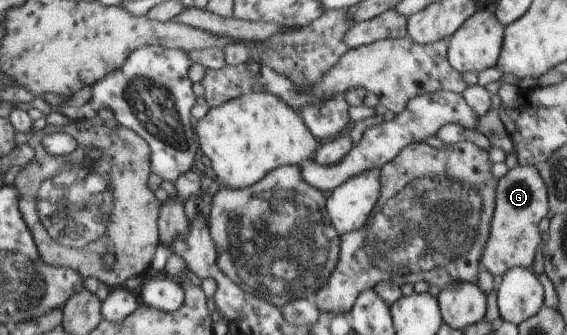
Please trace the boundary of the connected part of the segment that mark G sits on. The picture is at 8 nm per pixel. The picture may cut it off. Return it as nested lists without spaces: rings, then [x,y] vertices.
[[[513,163],[507,175],[498,179],[490,235],[481,259],[481,268],[491,276],[504,276],[515,267],[530,269],[533,266],[535,251],[542,243],[537,223],[549,213],[548,189],[545,187],[537,167],[521,167],[518,163]]]

